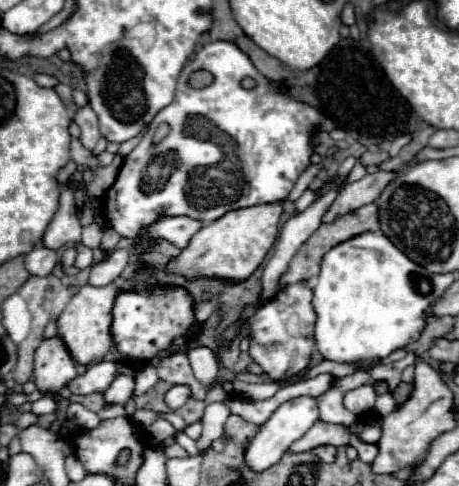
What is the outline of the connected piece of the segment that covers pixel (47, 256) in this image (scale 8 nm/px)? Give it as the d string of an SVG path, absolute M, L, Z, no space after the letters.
M35 246L29 254L25 254L25 268L33 276L47 276L47 274L51 274L55 264L57 264L57 256L55 256L55 250L51 250L51 248Z

